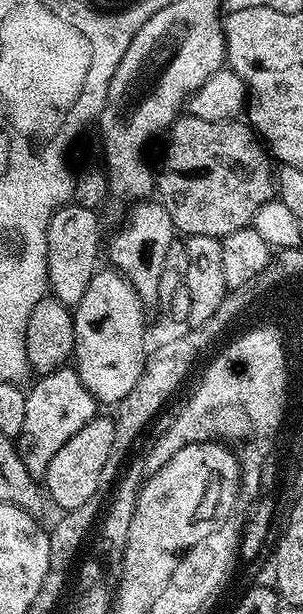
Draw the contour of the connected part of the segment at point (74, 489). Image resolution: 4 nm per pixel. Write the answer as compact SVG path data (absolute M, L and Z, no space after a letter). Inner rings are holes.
M97 416L78 428L62 448L54 454L44 477L44 486L49 496L61 507L63 511L72 510L81 506L99 493L101 474L104 463L114 448L116 439L116 424L111 417Z

